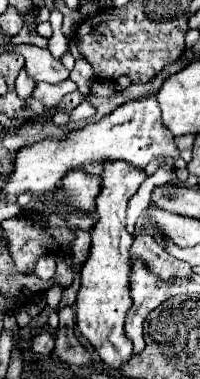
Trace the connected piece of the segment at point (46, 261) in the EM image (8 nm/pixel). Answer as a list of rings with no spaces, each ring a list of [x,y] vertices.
[[[45,254],[37,260],[37,266],[35,266],[35,274],[41,278],[41,280],[49,280],[53,274],[55,274],[55,256],[53,254]]]

